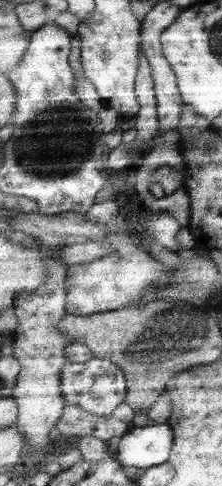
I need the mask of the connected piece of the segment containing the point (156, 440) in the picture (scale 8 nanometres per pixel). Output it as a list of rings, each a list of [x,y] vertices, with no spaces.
[[[146,424],[144,428],[132,428],[120,446],[118,446],[118,460],[124,466],[134,468],[156,468],[168,462],[172,454],[174,432],[168,424]]]

